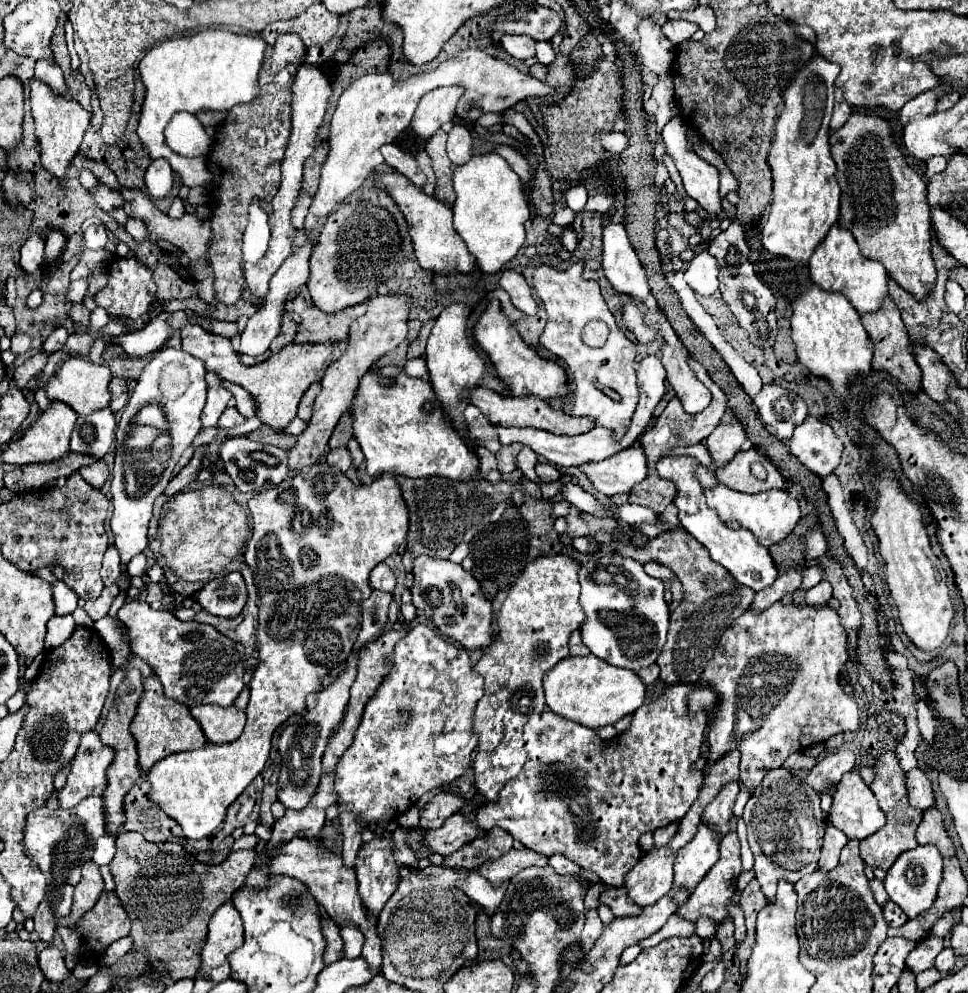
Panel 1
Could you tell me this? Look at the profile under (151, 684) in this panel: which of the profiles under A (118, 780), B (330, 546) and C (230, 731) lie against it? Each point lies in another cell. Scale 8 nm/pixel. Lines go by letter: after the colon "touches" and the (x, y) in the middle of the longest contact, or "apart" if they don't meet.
A: touches (130, 732)
B: touches (176, 752)
C: touches (198, 723)

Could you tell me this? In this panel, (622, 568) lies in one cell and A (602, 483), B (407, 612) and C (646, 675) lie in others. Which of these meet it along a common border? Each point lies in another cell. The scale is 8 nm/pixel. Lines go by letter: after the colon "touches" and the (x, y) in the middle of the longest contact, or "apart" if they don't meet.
A: apart
B: apart
C: touches (645, 666)

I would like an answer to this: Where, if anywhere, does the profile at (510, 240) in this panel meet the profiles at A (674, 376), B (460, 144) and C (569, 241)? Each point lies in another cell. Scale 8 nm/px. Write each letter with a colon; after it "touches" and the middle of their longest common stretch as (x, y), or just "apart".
A: apart
B: touches (465, 162)
C: apart

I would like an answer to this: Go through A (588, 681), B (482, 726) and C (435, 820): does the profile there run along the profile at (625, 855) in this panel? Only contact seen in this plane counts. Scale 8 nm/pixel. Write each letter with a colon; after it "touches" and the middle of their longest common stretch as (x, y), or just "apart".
A: touches (569, 719)
B: touches (525, 759)
C: touches (442, 824)

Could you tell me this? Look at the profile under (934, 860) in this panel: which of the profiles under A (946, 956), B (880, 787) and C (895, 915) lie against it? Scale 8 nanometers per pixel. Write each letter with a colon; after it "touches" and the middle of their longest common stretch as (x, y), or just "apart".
A: apart
B: touches (901, 854)
C: touches (900, 907)

